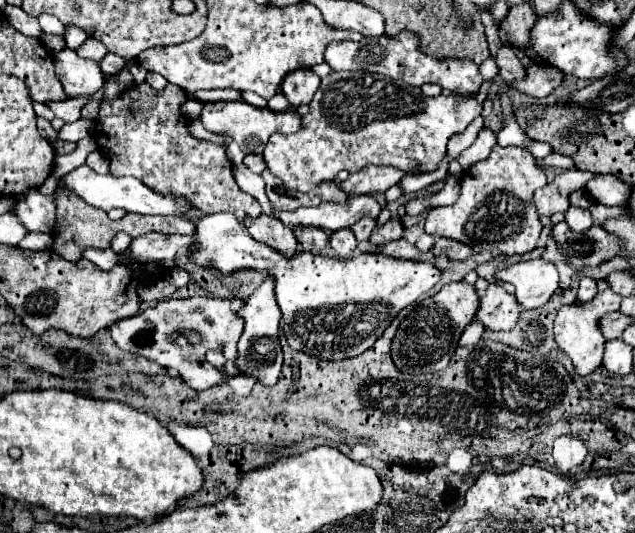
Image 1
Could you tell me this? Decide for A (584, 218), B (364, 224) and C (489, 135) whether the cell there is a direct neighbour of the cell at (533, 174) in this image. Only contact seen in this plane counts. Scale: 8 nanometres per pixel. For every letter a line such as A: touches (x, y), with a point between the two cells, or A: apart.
A: apart
B: apart
C: touches (482, 159)

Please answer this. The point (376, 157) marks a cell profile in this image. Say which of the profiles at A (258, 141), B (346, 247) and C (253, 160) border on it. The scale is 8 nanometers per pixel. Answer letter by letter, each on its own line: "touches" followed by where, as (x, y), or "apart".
A: touches (282, 133)
B: apart
C: touches (265, 161)

